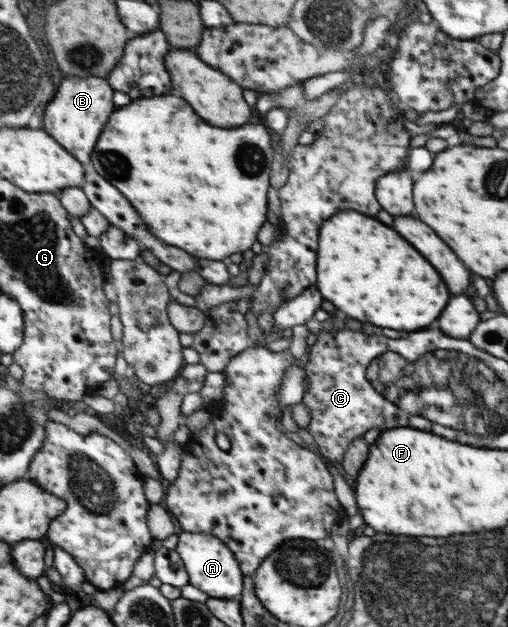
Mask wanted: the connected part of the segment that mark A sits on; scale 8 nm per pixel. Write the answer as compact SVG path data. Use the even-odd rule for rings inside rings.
M182 531L177 544L177 552L185 561L185 568L191 576L190 584L213 598L235 598L243 592L243 570L237 562L236 554L229 546L213 534Z

